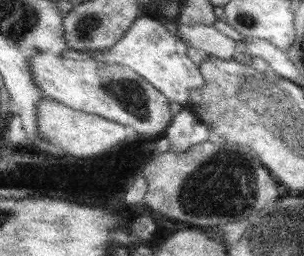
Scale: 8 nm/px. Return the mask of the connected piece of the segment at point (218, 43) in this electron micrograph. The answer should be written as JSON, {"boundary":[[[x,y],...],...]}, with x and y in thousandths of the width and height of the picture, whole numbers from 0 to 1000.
{"boundary":[[[582,86],[579,113],[592,121],[599,160],[615,180],[658,188],[684,215],[697,215],[737,234],[763,230],[776,203],[776,164],[717,121],[704,98],[645,94],[645,102],[612,102]]]}

